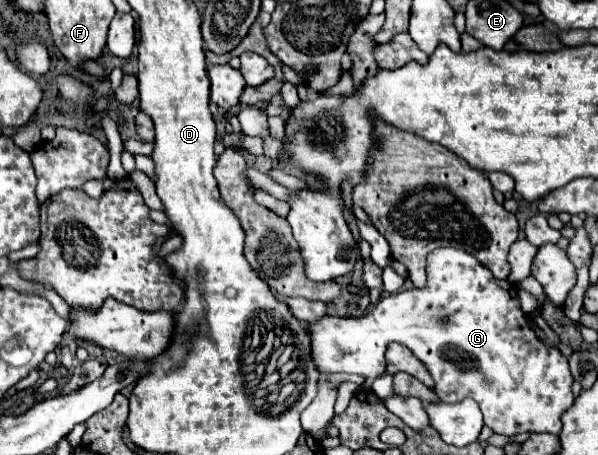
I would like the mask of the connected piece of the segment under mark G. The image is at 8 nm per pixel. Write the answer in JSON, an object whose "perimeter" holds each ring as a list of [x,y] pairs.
{"perimeter":[[[436,248],[428,254],[428,264],[426,264],[426,274],[428,274],[428,282],[424,288],[410,288],[410,290],[402,290],[396,296],[390,294],[386,298],[382,298],[372,310],[368,310],[362,316],[324,316],[320,318],[320,322],[310,322],[306,324],[308,334],[310,334],[310,346],[312,346],[312,360],[316,362],[316,370],[320,374],[330,374],[330,372],[348,372],[348,374],[362,374],[366,376],[366,384],[362,388],[370,388],[370,384],[374,382],[374,378],[378,378],[380,374],[384,374],[384,352],[388,348],[390,342],[398,342],[404,344],[406,348],[410,348],[414,352],[414,356],[418,360],[424,362],[424,366],[428,368],[428,372],[432,374],[434,382],[436,382],[436,394],[442,402],[460,402],[460,398],[474,398],[480,404],[480,410],[484,414],[484,424],[488,428],[492,428],[496,434],[504,434],[504,436],[514,436],[514,434],[522,434],[522,432],[550,432],[550,434],[560,434],[562,430],[562,422],[560,416],[564,414],[564,410],[568,410],[568,406],[572,406],[574,402],[574,394],[572,394],[572,374],[568,370],[568,360],[560,354],[560,350],[556,346],[548,346],[544,344],[536,332],[534,326],[528,322],[528,316],[520,310],[520,302],[516,298],[516,286],[504,280],[498,280],[492,276],[492,272],[478,262],[478,258],[474,258],[472,254],[468,254],[466,250],[460,248]]]}

